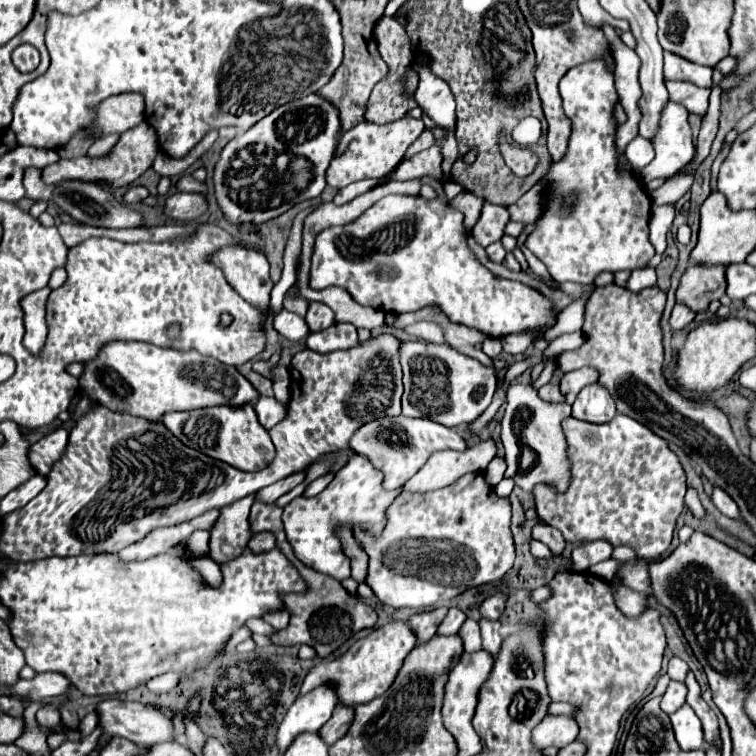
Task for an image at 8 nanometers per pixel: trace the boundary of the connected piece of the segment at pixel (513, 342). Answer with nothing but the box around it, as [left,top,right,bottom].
[502,331,532,353]

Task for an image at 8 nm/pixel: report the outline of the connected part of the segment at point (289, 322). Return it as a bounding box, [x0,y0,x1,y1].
[274,309,308,341]

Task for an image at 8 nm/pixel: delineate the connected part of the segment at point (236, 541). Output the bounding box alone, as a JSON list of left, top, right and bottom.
[210,493,256,563]

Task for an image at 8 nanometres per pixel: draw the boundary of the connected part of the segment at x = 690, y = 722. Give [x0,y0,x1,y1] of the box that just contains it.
[670,705,704,751]

